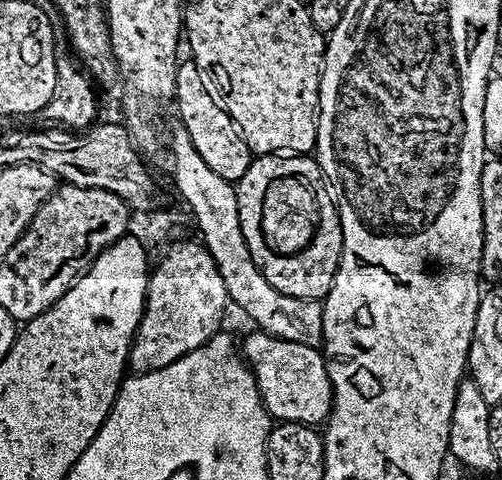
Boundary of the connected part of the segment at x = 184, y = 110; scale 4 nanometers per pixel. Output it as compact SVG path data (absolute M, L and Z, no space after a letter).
M185 61L178 66L176 87L171 95L173 99L177 98L177 115L185 126L182 127L183 133L207 163L207 168L227 182L236 184L243 177L243 173L247 173L251 162L250 149L241 139L241 132L233 123L233 118L211 97L205 78L192 62Z

